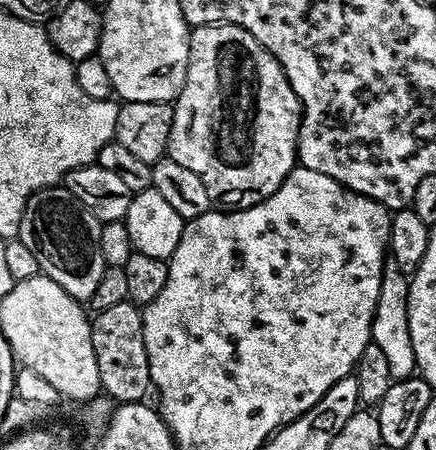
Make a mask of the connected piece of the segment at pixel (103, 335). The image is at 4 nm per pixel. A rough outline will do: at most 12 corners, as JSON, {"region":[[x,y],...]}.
{"region":[[139,305],[90,320],[102,392],[136,404],[151,391]]}

